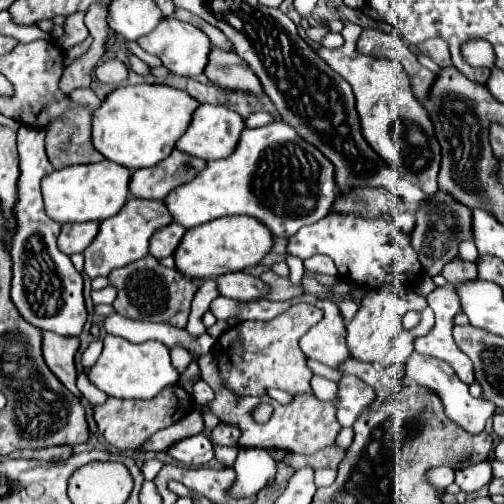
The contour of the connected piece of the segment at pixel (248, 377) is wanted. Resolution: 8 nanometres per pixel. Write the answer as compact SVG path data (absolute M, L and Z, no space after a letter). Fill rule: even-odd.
M295 304L275 320L247 322L229 328L217 338L213 352L223 384L241 396L261 396L265 394L265 388L279 388L289 394L311 392L309 380L313 372L307 368L307 358L299 348L299 338L317 324L321 316L323 312L313 304Z

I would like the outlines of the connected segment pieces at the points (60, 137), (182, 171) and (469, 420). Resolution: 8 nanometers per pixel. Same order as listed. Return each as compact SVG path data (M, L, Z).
M89 86L75 88L71 92L71 100L77 100L75 104L79 104L79 112L75 112L75 116L71 116L71 124L63 124L63 120L55 120L55 124L47 126L45 150L47 150L47 158L53 164L53 168L63 168L63 166L71 166L71 164L91 164L91 162L103 160L103 156L91 144L91 114L101 104L101 100L95 96L95 92Z
M173 150L165 160L151 168L141 168L131 174L129 192L135 198L163 200L173 188L189 182L205 168L205 160Z
M413 352L413 354L409 356L409 360L407 360L405 366L407 366L407 378L405 378L405 380L407 380L407 382L421 384L421 386L427 386L427 388L431 388L433 392L437 392L439 398L443 400L443 406L445 406L447 416L449 416L455 424L459 424L461 428L465 428L467 432L471 432L471 434L481 432L481 430L485 428L487 418L491 418L491 416L495 414L495 404L489 404L487 400L481 400L481 398L473 398L473 396L469 394L469 386L463 384L463 382L455 376L455 370L453 370L447 362L443 362L443 360L439 360L439 358L433 358L433 356L423 356L423 354Z

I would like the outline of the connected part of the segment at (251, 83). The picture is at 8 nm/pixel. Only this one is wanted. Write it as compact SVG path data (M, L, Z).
M211 48L209 62L203 72L213 84L227 90L241 90L247 94L263 94L259 78L253 74L249 64L235 52Z

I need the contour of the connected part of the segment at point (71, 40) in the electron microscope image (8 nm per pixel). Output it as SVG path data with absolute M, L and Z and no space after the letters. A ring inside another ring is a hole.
M75 12L75 14L65 18L65 26L63 26L65 34L59 38L59 44L65 50L79 44L79 42L83 42L89 36L89 32L87 32L87 28L83 24L83 18L85 18L85 12Z

